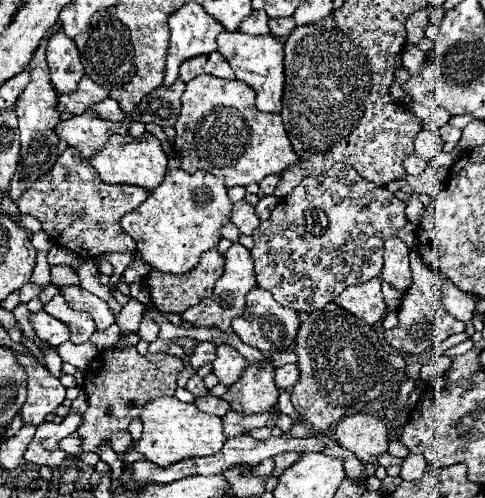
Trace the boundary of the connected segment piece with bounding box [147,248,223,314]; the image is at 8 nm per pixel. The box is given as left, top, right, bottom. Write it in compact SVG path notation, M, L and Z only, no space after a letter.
M215 248L203 252L201 262L187 274L181 276L173 276L173 274L161 274L161 272L151 272L147 276L147 286L151 290L151 300L153 304L163 310L163 312L173 312L173 314L181 314L183 310L187 310L189 306L199 304L201 300L209 298L213 294L215 282L223 276L223 254L219 254Z

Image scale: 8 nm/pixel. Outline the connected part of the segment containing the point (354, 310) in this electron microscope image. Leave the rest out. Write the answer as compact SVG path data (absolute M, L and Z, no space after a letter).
M379 278L345 288L345 292L341 292L341 296L337 296L335 302L359 320L365 320L367 324L379 322L387 312Z

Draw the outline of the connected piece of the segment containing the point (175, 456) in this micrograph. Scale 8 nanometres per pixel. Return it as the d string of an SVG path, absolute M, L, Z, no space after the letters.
M159 396L149 400L141 412L141 422L143 434L137 442L133 442L133 448L161 468L167 468L187 458L215 454L225 444L225 434L221 432L219 416L203 414L193 404L185 404L175 396Z

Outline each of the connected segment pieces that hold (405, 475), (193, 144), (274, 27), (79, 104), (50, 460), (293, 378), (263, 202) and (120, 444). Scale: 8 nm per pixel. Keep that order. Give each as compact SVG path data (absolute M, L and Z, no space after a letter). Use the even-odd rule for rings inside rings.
M409 454L403 460L403 464L401 464L401 474L399 476L403 480L407 480L407 482L415 482L415 480L419 480L423 476L425 468L427 468L425 456L421 456L421 454Z
M197 76L181 96L181 116L175 124L175 154L189 174L205 170L223 176L227 188L261 182L265 176L281 174L299 158L283 128L279 114L265 114L255 108L255 92L239 80Z
M289 16L289 18L273 18L273 20L269 20L269 28L271 28L271 32L277 36L277 38L287 38L293 30L295 30L295 20Z
M83 76L79 82L77 92L59 96L59 112L69 112L69 114L85 114L93 104L103 102L109 98L109 90L103 86L95 84L89 76Z
M69 414L61 422L43 422L41 426L37 426L37 432L23 458L39 466L61 466L67 454L59 448L59 442L73 434L81 426L81 420L83 418L79 414Z
M285 364L275 370L275 384L279 388L293 388L299 382L299 368L297 364Z
M263 196L255 206L255 212L257 212L259 220L269 220L269 216L271 216L273 208L277 206L277 202L279 202L279 198L275 198L275 196Z
M129 430L117 432L117 434L111 436L111 448L113 448L117 454L123 454L123 452L131 446L131 442L133 442L133 438L131 438Z

